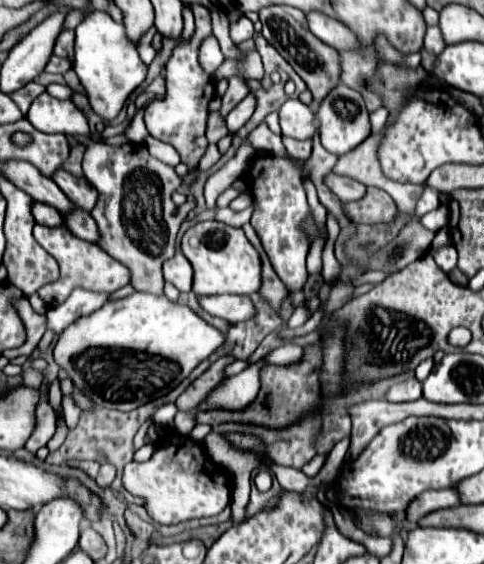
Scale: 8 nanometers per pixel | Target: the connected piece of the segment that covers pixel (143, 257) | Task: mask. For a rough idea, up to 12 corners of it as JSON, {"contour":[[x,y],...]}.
{"contour":[[90,142],[96,242],[136,292],[164,292],[162,264],[192,208],[144,144]]}

